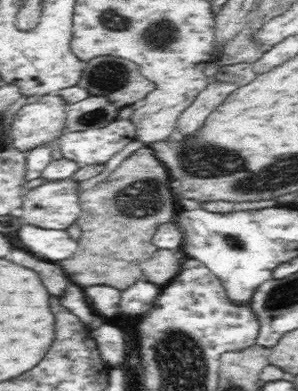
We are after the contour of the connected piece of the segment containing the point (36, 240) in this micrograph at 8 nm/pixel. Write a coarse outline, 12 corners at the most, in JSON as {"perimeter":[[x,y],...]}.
{"perimeter":[[21,222],[22,246],[48,262],[66,260],[78,248],[66,230]]}

